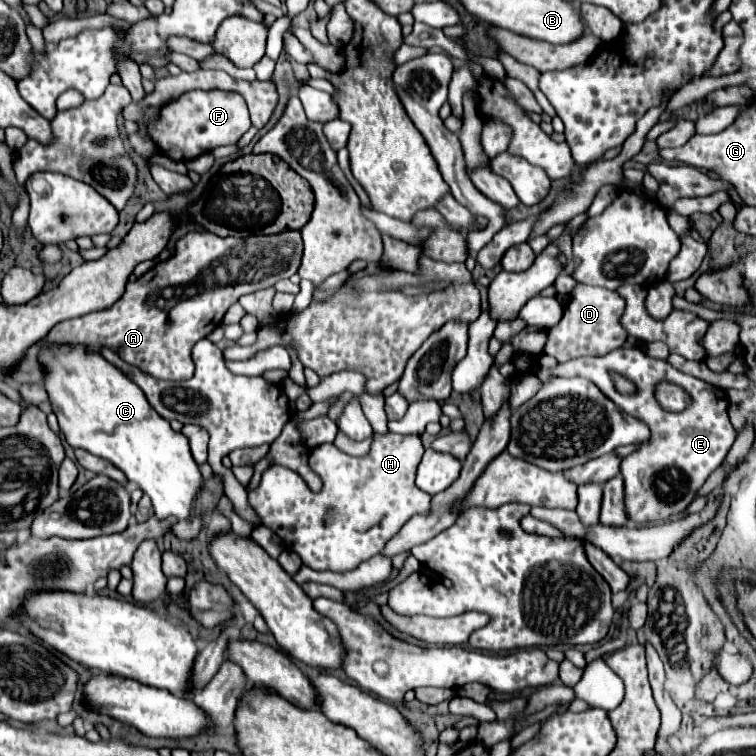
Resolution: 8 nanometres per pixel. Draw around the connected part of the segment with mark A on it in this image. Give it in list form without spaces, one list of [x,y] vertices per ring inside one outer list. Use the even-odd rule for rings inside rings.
[[[206,229],[190,231],[176,241],[176,253],[168,261],[156,263],[154,269],[146,271],[136,281],[130,281],[126,285],[124,295],[112,307],[54,325],[52,331],[46,335],[46,341],[84,343],[94,351],[100,351],[100,347],[106,345],[112,351],[116,351],[120,359],[142,369],[142,373],[150,373],[156,379],[164,381],[186,379],[194,375],[194,361],[190,357],[194,343],[210,335],[222,323],[222,317],[228,311],[228,307],[236,303],[242,295],[272,287],[280,279],[292,277],[300,267],[300,259],[302,259],[300,231],[282,231],[276,235],[250,235],[248,239],[220,237]]]

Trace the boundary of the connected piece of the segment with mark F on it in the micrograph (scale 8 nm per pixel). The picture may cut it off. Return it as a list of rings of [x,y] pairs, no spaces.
[[[194,89],[164,105],[156,119],[148,125],[148,135],[160,151],[174,161],[190,161],[202,153],[210,153],[220,145],[234,145],[250,129],[246,101],[240,93],[220,89]]]

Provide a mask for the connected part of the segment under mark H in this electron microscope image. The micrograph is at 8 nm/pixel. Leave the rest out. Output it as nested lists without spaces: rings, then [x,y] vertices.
[[[376,433],[372,437],[372,445],[368,455],[352,457],[342,453],[332,443],[318,445],[308,455],[310,469],[322,479],[322,491],[314,493],[306,485],[300,473],[294,473],[288,467],[274,465],[268,467],[256,489],[248,491],[248,503],[256,509],[262,519],[262,525],[272,529],[282,545],[300,555],[302,563],[316,571],[350,571],[358,567],[362,561],[378,555],[382,545],[390,537],[394,537],[402,525],[408,523],[414,515],[426,515],[432,509],[432,495],[424,493],[414,485],[416,467],[425,452],[420,435],[398,435],[398,433]]]

